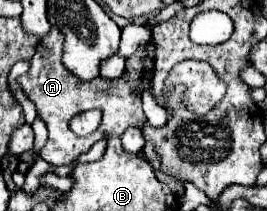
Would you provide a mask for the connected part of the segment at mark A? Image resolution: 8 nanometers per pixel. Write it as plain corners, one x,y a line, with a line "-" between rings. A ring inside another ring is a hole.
52,27
50,33
40,39
36,55
30,59
30,71
22,75
18,81
24,89
24,93
36,103
38,115
48,127
48,143
42,147
40,157
48,161
50,165
68,165
72,163
80,153
86,153
96,141
102,137
122,135
128,127
142,129
146,123
146,115
142,111
142,99
140,93
134,89
136,83
140,83
144,73
144,57
146,57
146,45
140,45
138,51
126,59
126,71
120,79
104,79
94,77
90,81
78,79
74,73
70,73
62,63
62,51
64,51
64,33
58,27
-
88,109
100,109
102,111
102,123
100,127
90,133
88,137
78,137
70,131
68,123
74,115
88,111

